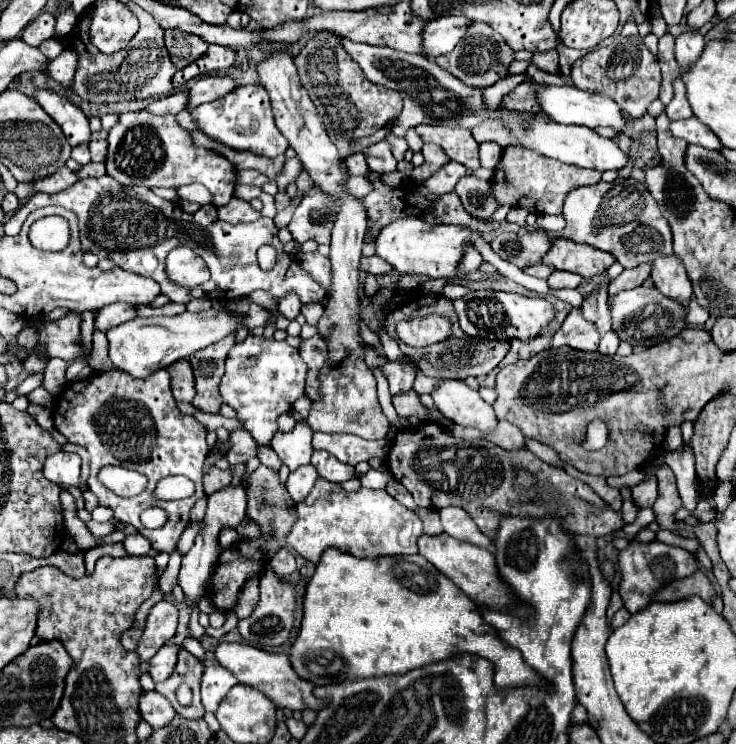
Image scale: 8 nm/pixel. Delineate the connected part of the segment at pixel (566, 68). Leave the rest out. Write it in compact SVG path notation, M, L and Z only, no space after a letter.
M562 43L556 47L556 51L558 51L558 57L560 57L560 73L562 73L564 79L570 79L570 67L572 67L574 61L580 59L584 53L574 51L574 49L570 49L570 47L562 45Z

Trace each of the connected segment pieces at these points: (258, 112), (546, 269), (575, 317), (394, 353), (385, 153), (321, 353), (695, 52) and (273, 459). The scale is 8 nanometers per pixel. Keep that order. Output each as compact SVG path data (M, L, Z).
M242 85L236 91L224 95L220 101L212 101L212 103L194 107L192 115L194 115L194 121L200 125L200 129L206 135L218 139L220 143L224 143L228 147L248 149L256 155L270 157L270 159L284 155L284 151L288 149L288 141L274 125L270 97L268 97L266 89L260 85Z
M536 263L534 267L526 267L524 273L532 275L532 277L538 277L538 279L548 279L556 269L552 269L552 265L544 265L544 263Z
M572 309L560 331L554 333L550 347L566 345L578 351L596 351L598 341L600 335L596 333L596 329L592 329L592 325L588 325L588 321L582 319L582 313L578 309Z
M382 329L380 333L380 341L382 341L382 347L384 347L384 351L386 351L386 357L388 359L394 359L394 361L402 361L402 357L404 357L404 353L400 351L400 347L398 347L398 343L396 341L392 341L390 337L388 337L388 333Z
M382 139L376 145L366 147L364 149L364 157L366 157L366 163L368 163L371 171L378 171L378 173L396 171L396 163L398 161L392 157L392 151L390 151L390 145L388 145L386 139Z
M314 335L312 339L304 341L300 347L300 355L304 359L304 363L308 365L308 381L306 381L306 395L310 399L316 399L316 391L318 391L318 371L326 361L328 349L326 349L326 341L320 335Z
M700 33L680 35L676 39L676 61L678 61L680 69L686 71L688 67L692 67L700 59L700 55L704 51L704 45L706 45L706 41Z
M258 447L258 459L260 459L262 465L270 467L272 471L280 471L280 467L282 467L282 461L280 461L280 457L276 457L276 453L272 451L272 447L268 447L268 449Z

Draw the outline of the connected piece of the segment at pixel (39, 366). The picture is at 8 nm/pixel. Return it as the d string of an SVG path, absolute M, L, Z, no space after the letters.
M34 353L22 363L24 365L24 369L26 371L30 371L30 373L36 373L36 371L42 371L42 369L46 369L46 365L48 365L48 361L46 359L40 359L40 357L36 357Z

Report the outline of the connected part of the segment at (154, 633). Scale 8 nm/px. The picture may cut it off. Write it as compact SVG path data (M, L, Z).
M164 599L150 609L146 629L136 649L142 661L148 661L168 639L174 637L176 625L178 625L178 609L172 601Z

